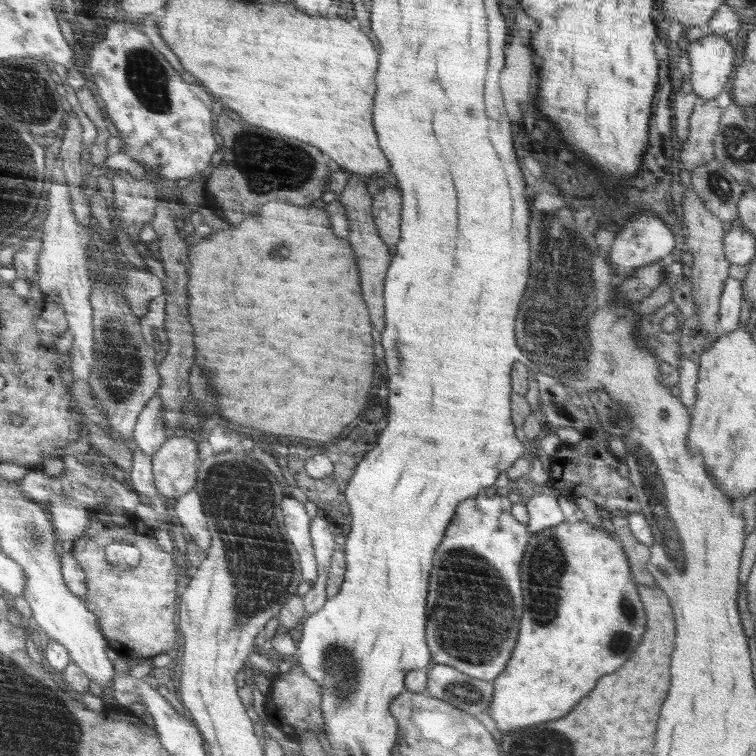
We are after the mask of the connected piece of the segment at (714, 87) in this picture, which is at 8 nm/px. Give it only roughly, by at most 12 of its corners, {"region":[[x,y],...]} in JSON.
{"region":[[724,34],[690,43],[689,81],[698,99],[730,82],[732,46]]}

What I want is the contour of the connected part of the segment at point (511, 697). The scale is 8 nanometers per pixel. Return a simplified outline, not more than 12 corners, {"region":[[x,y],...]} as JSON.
{"region":[[568,519],[520,561],[500,732],[566,716],[646,632],[622,546]]}

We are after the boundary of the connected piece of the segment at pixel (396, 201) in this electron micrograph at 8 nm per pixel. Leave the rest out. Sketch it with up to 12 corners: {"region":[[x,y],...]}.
{"region":[[402,193],[373,195],[373,221],[387,245],[402,238]]}

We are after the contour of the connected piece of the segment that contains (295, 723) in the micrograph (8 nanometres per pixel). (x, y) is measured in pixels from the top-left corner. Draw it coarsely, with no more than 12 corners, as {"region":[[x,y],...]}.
{"region":[[293,661],[265,713],[286,736],[325,727],[322,688]]}

